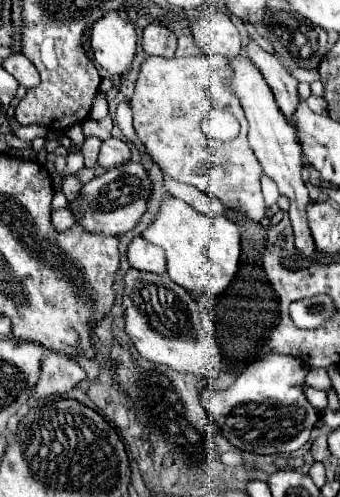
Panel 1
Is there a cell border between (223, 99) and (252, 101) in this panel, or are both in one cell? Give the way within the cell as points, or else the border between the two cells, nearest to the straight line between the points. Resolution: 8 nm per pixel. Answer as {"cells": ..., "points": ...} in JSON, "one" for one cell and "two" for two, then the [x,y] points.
{"cells":"two","points":[[226,58],[232,71],[229,87],[243,106],[248,121],[249,147],[257,156],[264,174]]}

